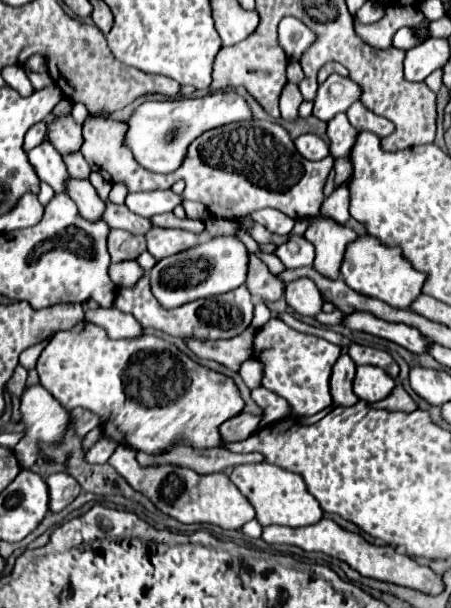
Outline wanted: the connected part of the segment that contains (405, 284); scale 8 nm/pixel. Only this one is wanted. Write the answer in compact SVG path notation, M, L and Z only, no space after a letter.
M363 234L357 240L347 244L345 260L341 264L341 276L355 292L371 298L379 298L393 308L409 308L409 304L421 294L425 274L417 272L409 262L403 258L401 248L385 246L377 238Z

